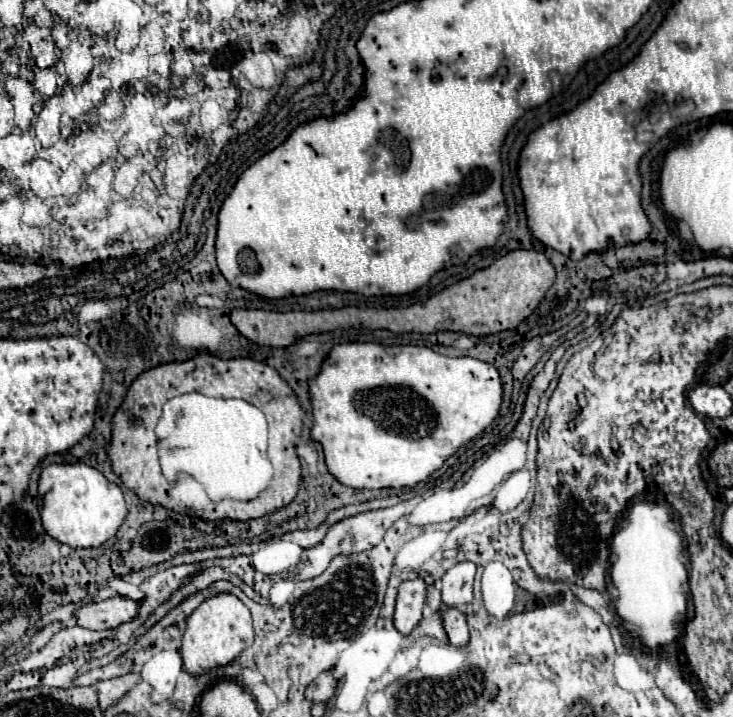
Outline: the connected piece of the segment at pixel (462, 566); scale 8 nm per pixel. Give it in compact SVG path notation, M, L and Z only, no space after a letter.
M459 562L449 568L443 576L443 604L449 608L459 608L473 602L473 578L475 564Z

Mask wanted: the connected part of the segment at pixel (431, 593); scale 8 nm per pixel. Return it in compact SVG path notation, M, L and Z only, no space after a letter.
M435 584L427 586L427 606L429 606L433 612L437 612L437 610L441 608L441 590L439 590Z

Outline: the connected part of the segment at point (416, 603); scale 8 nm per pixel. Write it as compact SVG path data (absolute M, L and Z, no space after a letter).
M423 578L407 580L399 586L397 606L395 606L395 628L409 636L411 630L421 622L421 610L425 606L425 582Z

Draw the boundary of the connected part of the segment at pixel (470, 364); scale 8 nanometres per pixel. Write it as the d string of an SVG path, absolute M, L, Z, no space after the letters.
M349 342L349 344L335 346L329 352L327 360L323 362L319 376L315 376L311 380L309 392L311 392L313 418L315 418L311 438L323 446L329 472L341 484L351 486L351 488L403 488L403 486L415 486L417 482L423 482L425 478L429 478L429 474L439 470L445 464L445 460L449 456L453 456L463 444L467 444L469 440L479 436L497 418L497 414L501 410L501 402L503 402L503 382L501 382L499 370L489 362L469 358L469 356L449 358L449 356L437 354L435 350L431 350L427 346L389 346L389 348L385 348L385 346L379 346L373 342Z

